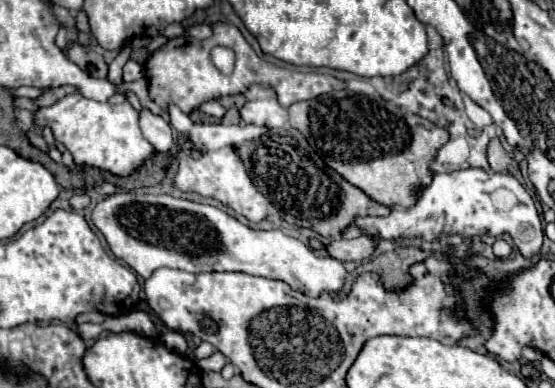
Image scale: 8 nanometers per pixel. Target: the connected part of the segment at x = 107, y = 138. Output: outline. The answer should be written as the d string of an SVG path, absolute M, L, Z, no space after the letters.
M80 93L66 95L62 99L58 99L54 105L40 107L38 111L34 111L34 123L40 129L44 129L48 125L52 129L56 141L60 141L72 153L76 165L100 167L100 169L110 171L114 175L130 175L132 171L136 171L150 157L150 153L154 153L152 145L140 133L138 117L140 117L138 111L128 101L124 101L120 105L110 105L110 103L98 103L98 101L92 101L92 99L86 99Z

